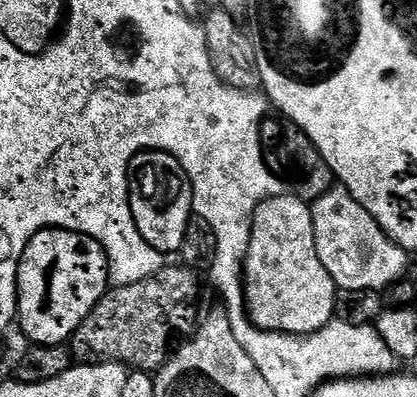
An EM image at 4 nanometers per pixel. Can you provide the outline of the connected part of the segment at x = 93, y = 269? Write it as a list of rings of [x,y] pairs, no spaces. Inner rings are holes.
[[[44,228],[26,246],[18,270],[18,328],[32,339],[36,346],[63,345],[71,341],[72,335],[82,322],[98,306],[98,302],[109,291],[108,259],[98,240],[83,236],[80,232],[67,232],[65,228]]]

